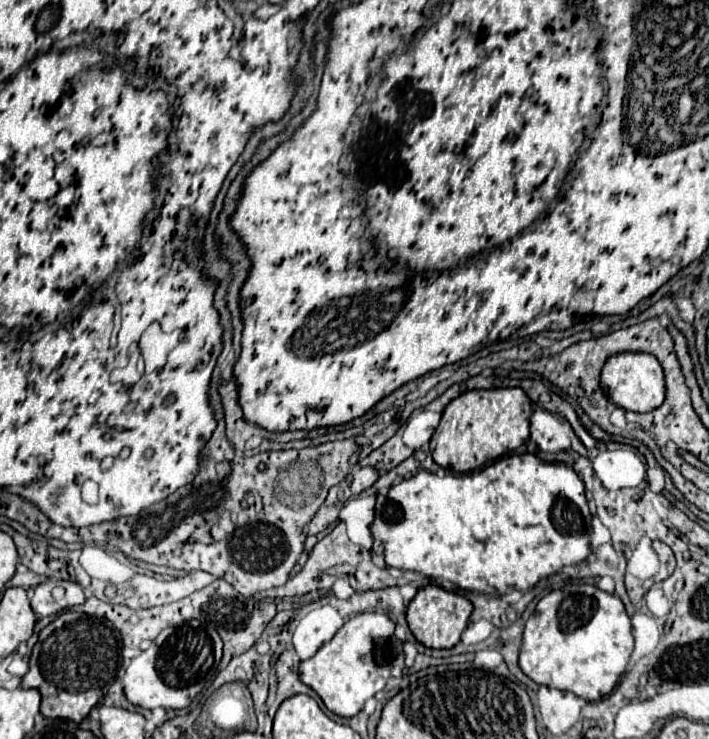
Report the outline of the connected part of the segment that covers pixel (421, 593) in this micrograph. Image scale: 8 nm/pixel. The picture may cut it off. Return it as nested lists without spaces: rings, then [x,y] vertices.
[[[427,585],[427,587],[419,589],[417,595],[413,597],[413,601],[407,605],[405,619],[407,619],[407,625],[413,633],[413,637],[421,645],[425,645],[429,649],[449,649],[449,647],[459,643],[459,637],[461,637],[463,629],[469,623],[471,609],[473,607],[465,597],[455,595],[451,591],[445,591],[437,585]]]

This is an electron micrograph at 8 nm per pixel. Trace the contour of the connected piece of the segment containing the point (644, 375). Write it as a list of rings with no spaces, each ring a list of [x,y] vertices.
[[[619,353],[609,357],[601,373],[601,387],[609,401],[625,411],[649,413],[665,401],[665,375],[659,361],[649,353]]]

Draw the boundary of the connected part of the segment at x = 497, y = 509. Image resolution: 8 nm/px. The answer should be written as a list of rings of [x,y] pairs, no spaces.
[[[525,453],[525,455],[503,457],[503,459],[487,465],[485,469],[471,471],[463,475],[448,471],[443,477],[439,477],[439,475],[430,471],[421,471],[415,477],[403,479],[401,483],[393,485],[387,493],[377,495],[375,521],[371,525],[371,533],[373,533],[373,539],[375,539],[373,551],[383,553],[385,563],[389,567],[397,567],[401,571],[417,571],[417,573],[423,573],[423,575],[433,577],[433,579],[447,579],[447,581],[455,583],[459,589],[465,589],[465,591],[503,595],[511,589],[517,589],[517,591],[525,593],[531,587],[535,587],[541,579],[559,573],[565,565],[583,565],[587,561],[587,557],[591,555],[591,543],[589,543],[591,519],[593,519],[593,515],[589,513],[589,505],[587,505],[587,497],[585,497],[585,485],[579,479],[579,475],[565,463],[549,463],[541,461],[539,457],[535,457],[531,453]]]

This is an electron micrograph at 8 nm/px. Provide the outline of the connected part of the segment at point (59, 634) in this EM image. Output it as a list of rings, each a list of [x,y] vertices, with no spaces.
[[[65,611],[41,629],[21,687],[35,687],[41,691],[41,713],[45,717],[61,717],[81,723],[89,715],[91,707],[95,707],[115,683],[119,653],[121,635],[111,621]]]

